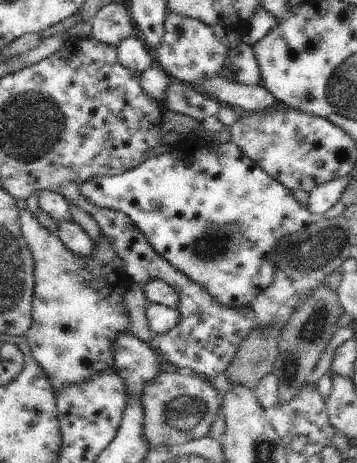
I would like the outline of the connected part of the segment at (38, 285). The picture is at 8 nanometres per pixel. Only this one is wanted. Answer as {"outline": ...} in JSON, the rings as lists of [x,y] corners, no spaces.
{"outline":[[[27,207],[19,211],[19,219],[35,261],[32,324],[24,336],[33,359],[47,373],[54,393],[97,379],[107,369],[118,368],[113,345],[121,333],[129,331],[123,298],[134,282],[125,273],[123,261],[111,241],[101,235],[101,241],[95,242],[93,255],[79,257],[63,245],[55,232],[39,223]]]}

